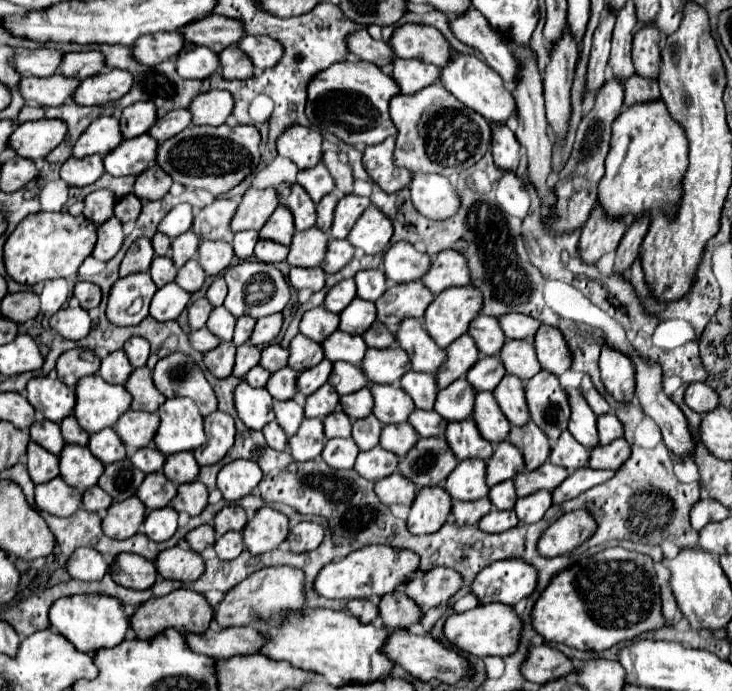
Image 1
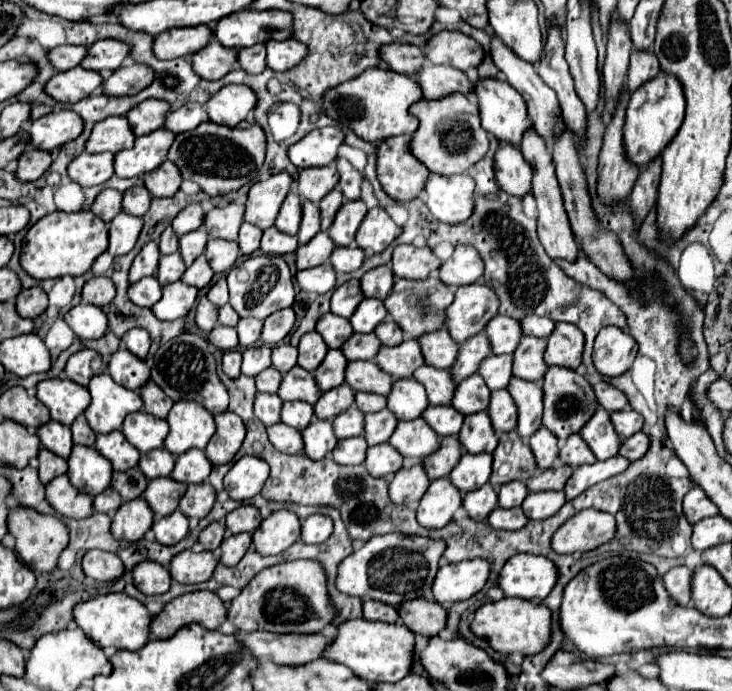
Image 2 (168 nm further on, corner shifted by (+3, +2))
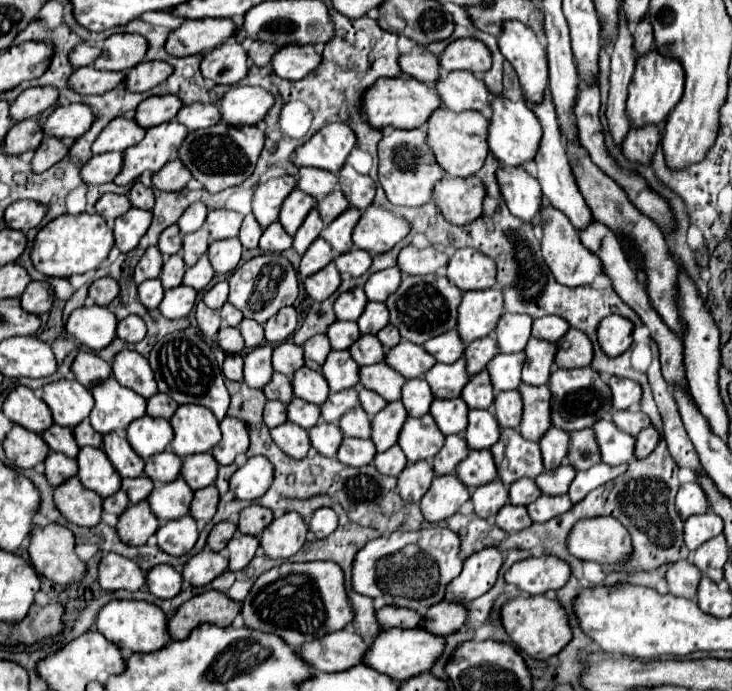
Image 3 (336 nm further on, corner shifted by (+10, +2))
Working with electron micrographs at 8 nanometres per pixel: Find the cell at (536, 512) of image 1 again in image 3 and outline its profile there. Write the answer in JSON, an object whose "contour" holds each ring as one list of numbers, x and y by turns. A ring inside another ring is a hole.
{"contour":[[541,496,541,500,535,500,533,504,527,506,529,516,533,518,533,522,547,522,551,518,557,518,565,512,569,512,573,508,573,502,569,500,569,496]]}

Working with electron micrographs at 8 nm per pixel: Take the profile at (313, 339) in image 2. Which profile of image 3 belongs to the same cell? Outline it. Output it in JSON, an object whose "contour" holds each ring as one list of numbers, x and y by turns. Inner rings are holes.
{"contour":[[317,334,317,336,309,338,303,344,303,350,305,350,305,366,309,366,313,370,321,370,327,354,331,352,331,344,329,344,327,334]]}

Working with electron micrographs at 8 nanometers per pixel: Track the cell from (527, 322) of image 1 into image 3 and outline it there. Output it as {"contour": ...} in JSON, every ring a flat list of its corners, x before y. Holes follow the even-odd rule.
{"contour":[[543,316,533,322,533,336,547,342,559,342,569,330,569,322,561,316]]}

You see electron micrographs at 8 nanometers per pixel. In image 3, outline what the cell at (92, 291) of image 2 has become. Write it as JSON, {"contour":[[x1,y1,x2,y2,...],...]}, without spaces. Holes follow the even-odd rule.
{"contour":[[99,278,91,284,89,288,89,296,99,304,99,306,107,306,115,296,119,294,119,282,115,278]]}

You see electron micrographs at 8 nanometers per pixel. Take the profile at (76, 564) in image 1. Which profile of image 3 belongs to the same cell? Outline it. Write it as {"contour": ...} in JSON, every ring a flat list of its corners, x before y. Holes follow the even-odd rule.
{"contour":[[105,554,99,564,99,584,103,590,137,592,145,586,145,572,125,556]]}

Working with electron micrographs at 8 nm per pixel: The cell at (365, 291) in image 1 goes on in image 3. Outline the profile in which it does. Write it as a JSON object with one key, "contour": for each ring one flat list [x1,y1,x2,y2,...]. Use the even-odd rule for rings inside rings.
{"contour":[[397,266,385,268,369,276,365,284,365,294,373,302,385,302,401,284,401,270]]}

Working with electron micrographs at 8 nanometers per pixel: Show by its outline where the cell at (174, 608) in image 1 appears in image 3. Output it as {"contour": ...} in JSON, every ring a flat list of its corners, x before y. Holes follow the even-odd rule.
{"contour":[[211,590,185,602,169,620,169,632,175,640,185,640,191,630,211,622,217,626,229,626,241,612,241,602,231,600,227,594]]}

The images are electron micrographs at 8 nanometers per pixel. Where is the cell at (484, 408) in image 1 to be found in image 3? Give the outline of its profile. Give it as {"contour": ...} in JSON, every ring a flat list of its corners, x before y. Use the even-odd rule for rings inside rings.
{"contour":[[509,390,509,392,499,392,495,396,495,416,501,424,501,428,519,428,521,418,523,418,523,400,519,390]]}

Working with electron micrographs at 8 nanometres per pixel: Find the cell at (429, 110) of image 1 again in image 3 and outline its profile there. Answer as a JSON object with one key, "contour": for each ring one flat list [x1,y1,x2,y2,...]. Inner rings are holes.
{"contour":[[439,108,439,112,433,112,433,118,427,122,429,130,429,146,437,158,437,162,445,168,449,176,469,178,479,172,483,166,489,146,487,146,487,132,489,132,489,120,483,118,479,112,449,112,447,108]]}

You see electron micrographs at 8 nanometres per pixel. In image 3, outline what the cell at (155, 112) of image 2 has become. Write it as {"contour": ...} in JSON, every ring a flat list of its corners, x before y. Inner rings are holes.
{"contour":[[173,94,151,96,139,104,135,120,143,128,151,128,151,126,173,120,181,108,183,108,183,102,179,96,173,96]]}

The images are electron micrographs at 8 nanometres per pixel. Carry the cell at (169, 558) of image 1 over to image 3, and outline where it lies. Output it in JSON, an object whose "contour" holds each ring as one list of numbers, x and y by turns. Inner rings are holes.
{"contour":[[205,548,203,552,195,554,183,568,183,580,189,586,205,586,221,576,229,566,225,552,213,552]]}

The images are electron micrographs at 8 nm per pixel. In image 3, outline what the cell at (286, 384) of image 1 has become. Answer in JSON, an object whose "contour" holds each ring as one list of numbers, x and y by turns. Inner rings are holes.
{"contour":[[303,366,293,376,293,392,297,398,321,406,329,396,329,384,325,382,325,376,319,370]]}

